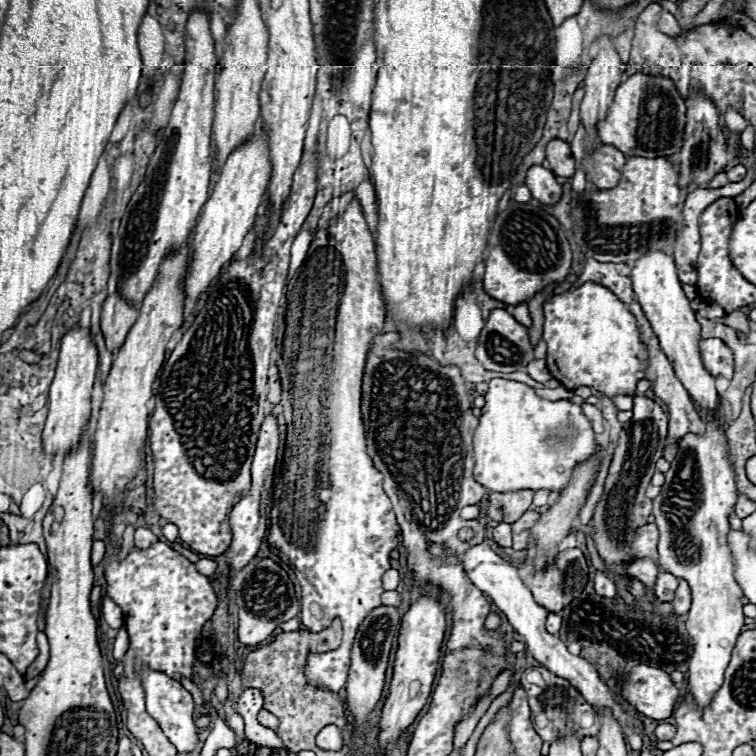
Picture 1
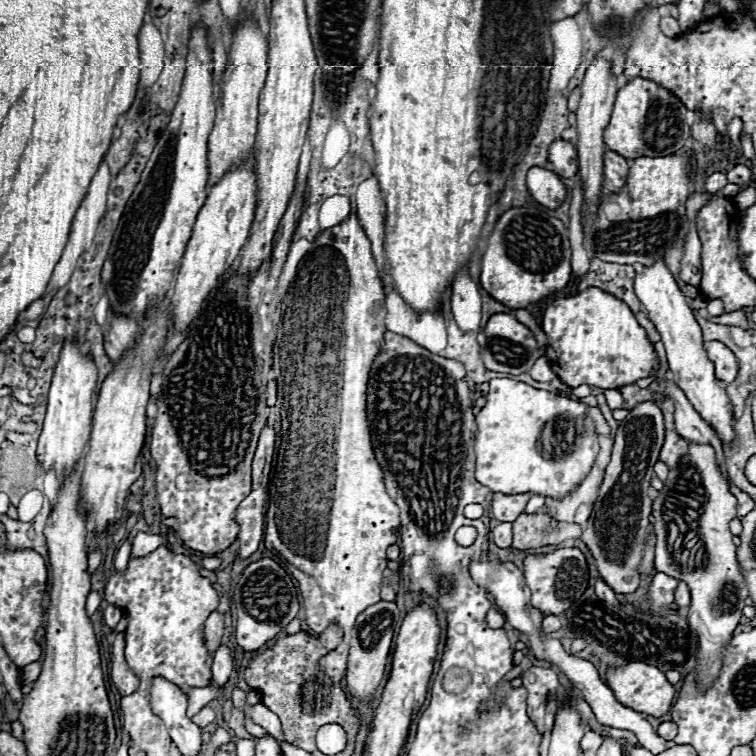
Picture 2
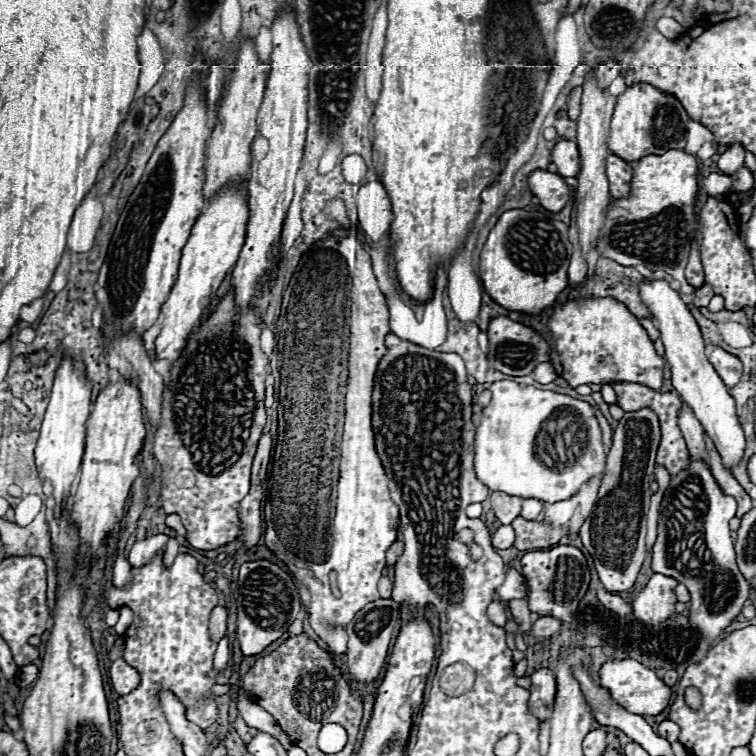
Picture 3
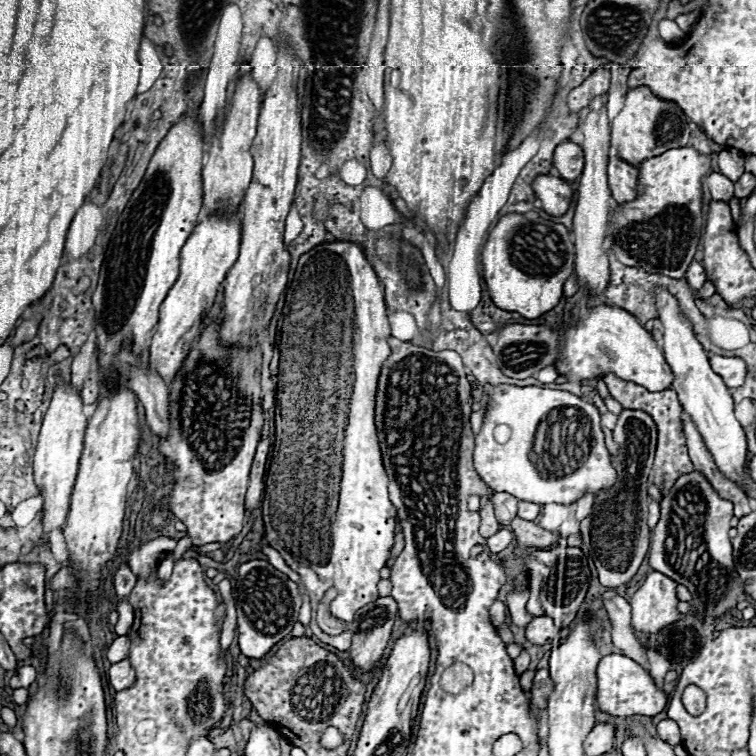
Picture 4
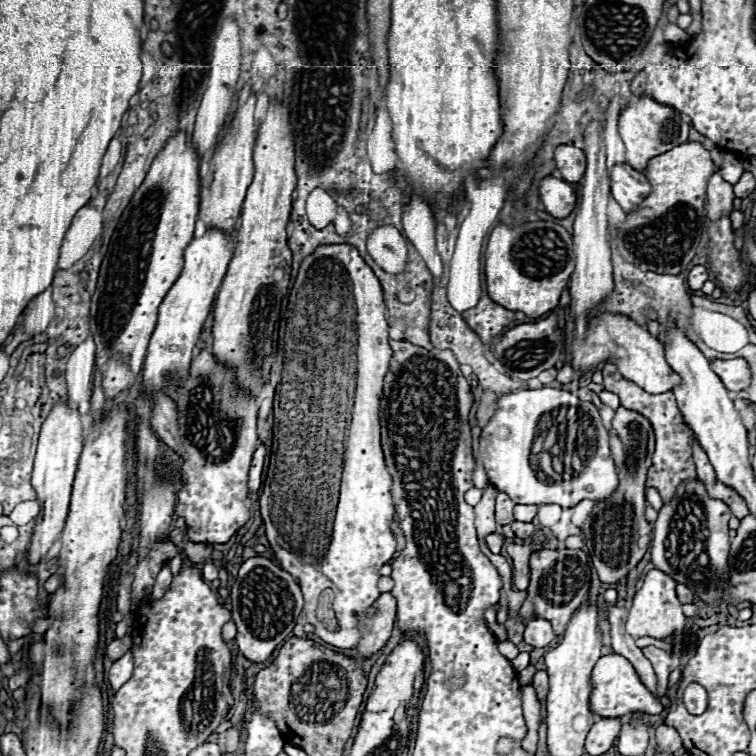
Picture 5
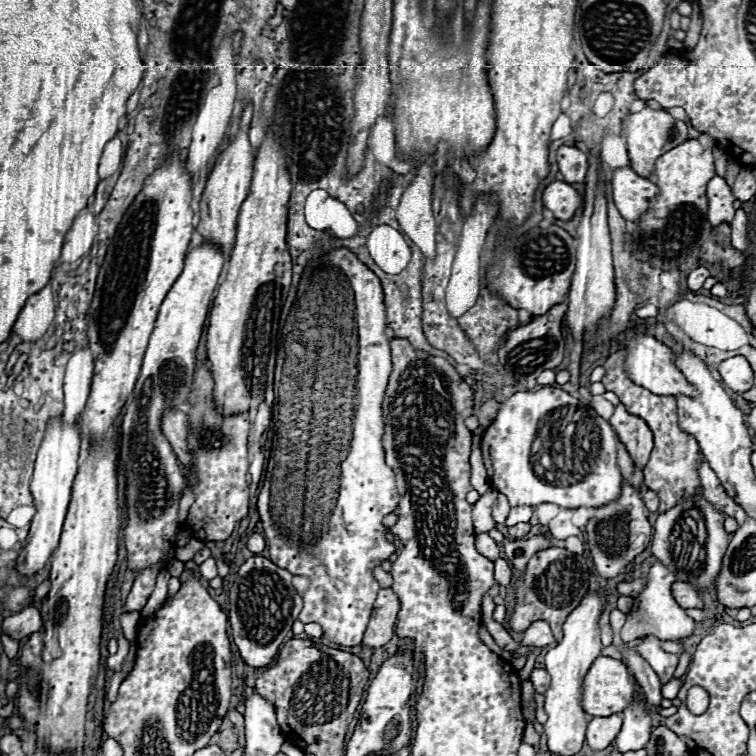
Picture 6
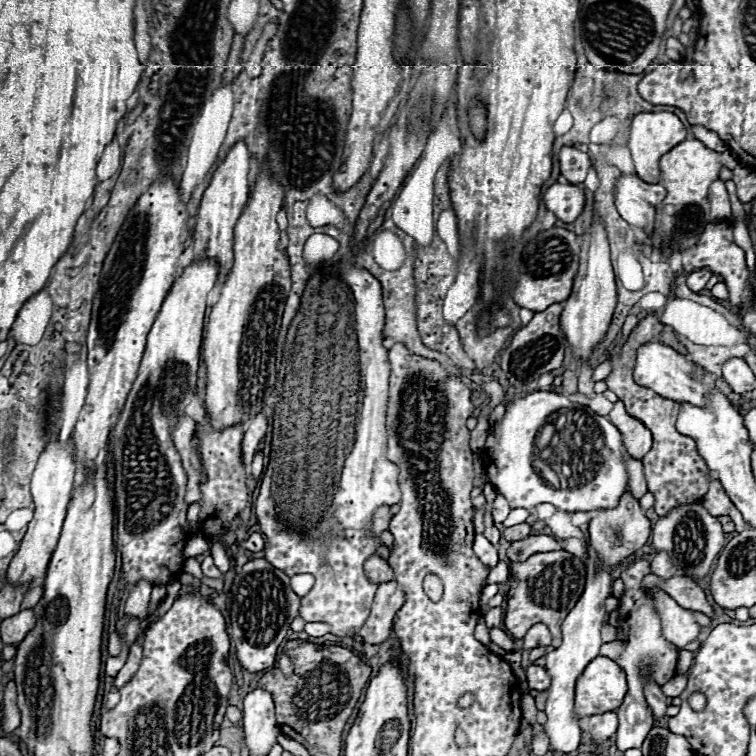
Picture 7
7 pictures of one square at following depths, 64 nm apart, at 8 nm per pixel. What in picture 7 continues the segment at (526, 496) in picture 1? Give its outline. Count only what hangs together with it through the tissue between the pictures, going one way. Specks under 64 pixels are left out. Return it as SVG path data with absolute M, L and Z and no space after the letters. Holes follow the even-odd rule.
M496 496L496 500L492 502L492 518L494 518L494 522L504 522L508 512L510 512L510 506L508 506L506 498L504 496Z

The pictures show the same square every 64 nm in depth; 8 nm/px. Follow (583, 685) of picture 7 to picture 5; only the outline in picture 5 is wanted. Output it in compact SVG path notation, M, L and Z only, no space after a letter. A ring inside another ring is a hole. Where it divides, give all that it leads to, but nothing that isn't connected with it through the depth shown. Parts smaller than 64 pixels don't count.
M608 654L602 656L594 670L592 670L592 696L590 696L590 710L594 714L600 714L604 718L620 718L626 714L642 712L642 714L660 714L664 710L662 702L644 686L640 676L636 674L634 666L620 654Z

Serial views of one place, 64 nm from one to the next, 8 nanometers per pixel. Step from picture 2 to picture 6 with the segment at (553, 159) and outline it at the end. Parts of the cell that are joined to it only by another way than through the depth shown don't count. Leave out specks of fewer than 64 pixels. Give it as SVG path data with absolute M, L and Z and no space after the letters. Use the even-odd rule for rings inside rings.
M560 146L556 152L556 160L558 160L558 168L560 174L564 176L566 182L574 184L574 182L584 182L586 176L586 168L588 168L588 156L578 150L576 146Z

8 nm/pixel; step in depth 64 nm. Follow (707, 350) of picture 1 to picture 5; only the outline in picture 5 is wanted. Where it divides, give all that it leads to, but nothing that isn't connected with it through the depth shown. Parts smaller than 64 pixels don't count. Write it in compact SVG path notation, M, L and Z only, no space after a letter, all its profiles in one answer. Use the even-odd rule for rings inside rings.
M730 358L730 360L712 360L712 370L722 378L724 386L728 390L742 390L746 384L750 384L750 368L746 360L742 358Z

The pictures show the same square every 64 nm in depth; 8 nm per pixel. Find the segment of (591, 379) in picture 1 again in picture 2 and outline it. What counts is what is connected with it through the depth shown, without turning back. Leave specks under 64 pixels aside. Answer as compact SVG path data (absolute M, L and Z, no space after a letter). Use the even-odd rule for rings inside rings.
M586 288L574 296L552 300L544 310L542 330L548 336L546 358L550 362L550 368L570 388L588 384L588 386L596 386L602 390L620 390L622 386L634 384L640 378L652 376L652 372L656 368L654 348L648 342L644 328L636 322L632 310L622 300L618 300L616 296L612 296L600 288Z

